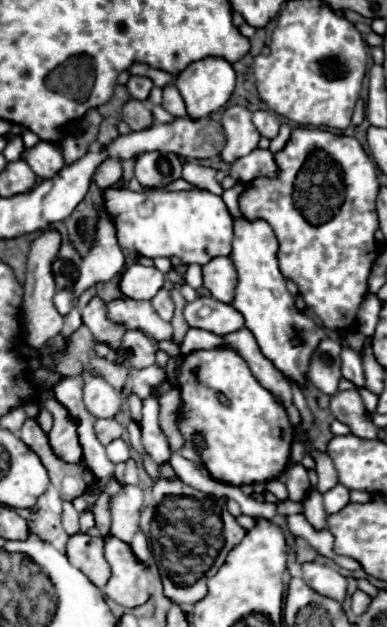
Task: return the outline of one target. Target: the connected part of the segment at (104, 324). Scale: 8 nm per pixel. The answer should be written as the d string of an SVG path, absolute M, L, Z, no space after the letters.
M91 297L89 303L85 305L83 313L83 323L91 329L93 339L97 343L103 343L107 347L111 347L113 351L121 349L121 339L125 335L125 325L121 323L113 323L107 315L107 305L99 299L99 297Z

